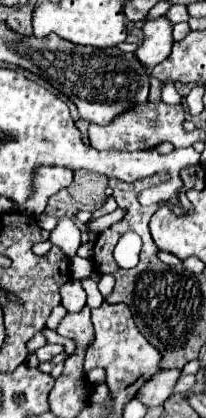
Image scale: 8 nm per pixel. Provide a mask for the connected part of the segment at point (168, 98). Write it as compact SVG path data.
M162 84L162 100L166 104L182 104L182 96L176 92L174 84Z

